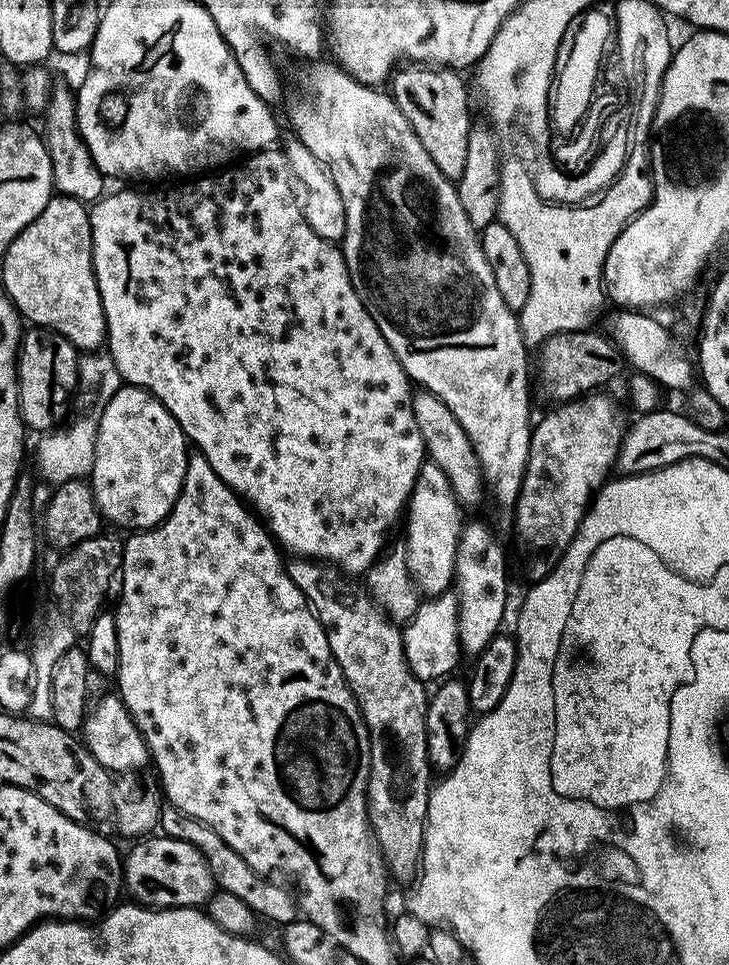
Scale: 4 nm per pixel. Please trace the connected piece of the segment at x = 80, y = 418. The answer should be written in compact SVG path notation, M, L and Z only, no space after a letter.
M88 350L79 357L76 391L70 401L70 415L66 423L43 433L37 439L40 441L36 444L36 464L52 486L71 480L82 480L91 473L99 422L107 403L121 385L118 366L114 366L114 358L108 355L107 351Z

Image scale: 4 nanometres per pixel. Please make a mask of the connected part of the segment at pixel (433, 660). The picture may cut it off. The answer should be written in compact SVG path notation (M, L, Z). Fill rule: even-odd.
M449 590L438 596L429 596L403 625L404 657L412 673L425 682L439 682L451 677L456 663L462 659L458 634L458 601L455 591Z

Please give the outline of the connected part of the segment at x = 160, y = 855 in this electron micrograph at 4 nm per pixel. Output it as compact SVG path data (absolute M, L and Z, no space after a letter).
M163 834L153 835L153 840L149 838L141 839L132 849L128 856L122 860L122 884L133 901L150 908L194 908L207 905L212 893L217 891L216 879L212 876L210 866L205 862L202 853L193 844L187 844L181 840L175 840Z

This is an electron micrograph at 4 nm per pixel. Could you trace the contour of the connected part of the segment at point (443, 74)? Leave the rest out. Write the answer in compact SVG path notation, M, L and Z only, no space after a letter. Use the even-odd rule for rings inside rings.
M408 66L404 69L406 69L405 72L397 71L391 77L390 95L402 110L404 117L410 122L414 134L418 134L422 146L426 146L426 152L430 154L430 158L434 158L434 164L438 166L438 170L442 170L442 174L446 174L449 180L459 181L462 170L466 170L468 133L474 127L474 121L468 117L468 88L464 85L463 78L460 77L463 75L449 67Z

